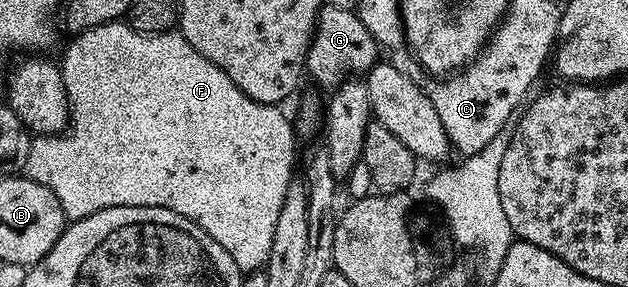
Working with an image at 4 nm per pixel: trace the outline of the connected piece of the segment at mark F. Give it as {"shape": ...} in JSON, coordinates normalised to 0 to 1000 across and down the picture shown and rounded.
{"shape":[[[185,70],[142,98],[131,118],[118,122],[111,143],[107,178],[100,188],[100,216],[97,213],[113,394],[111,429],[97,467],[51,477],[46,544],[40,557],[35,603],[59,641],[78,655],[78,669],[91,683],[100,728],[102,763],[118,767],[148,753],[156,732],[188,718],[269,725],[282,739],[282,753],[295,753],[295,767],[333,808],[333,822],[339,822],[339,836],[346,836],[346,850],[352,850],[352,864],[358,864],[358,878],[371,892],[382,944],[417,944],[425,920],[428,864],[435,864],[435,794],[441,794],[441,749],[447,739],[447,711],[454,711],[457,662],[467,631],[463,603],[470,592],[473,453],[465,415],[462,425],[444,387],[449,380],[443,366],[411,355],[390,334],[390,321],[384,321],[384,307],[377,307],[377,293],[371,293],[371,279],[365,279],[365,265],[358,265],[358,251],[352,251],[346,223],[326,209],[326,195],[320,195],[320,181],[314,181],[314,167],[307,167],[307,153],[301,153],[301,139],[295,139],[283,111],[226,118],[202,87],[201,73]]]}

